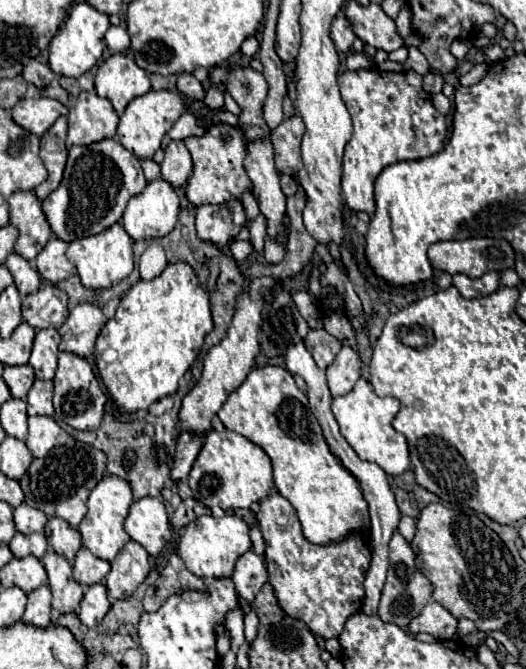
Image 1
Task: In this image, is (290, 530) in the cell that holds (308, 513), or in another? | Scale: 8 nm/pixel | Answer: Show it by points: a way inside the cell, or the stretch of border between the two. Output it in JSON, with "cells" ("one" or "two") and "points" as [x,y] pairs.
{"cells":"two","points":[[279,493],[284,498],[287,498],[296,509],[306,540],[317,545],[328,545],[330,542],[336,542]]}

